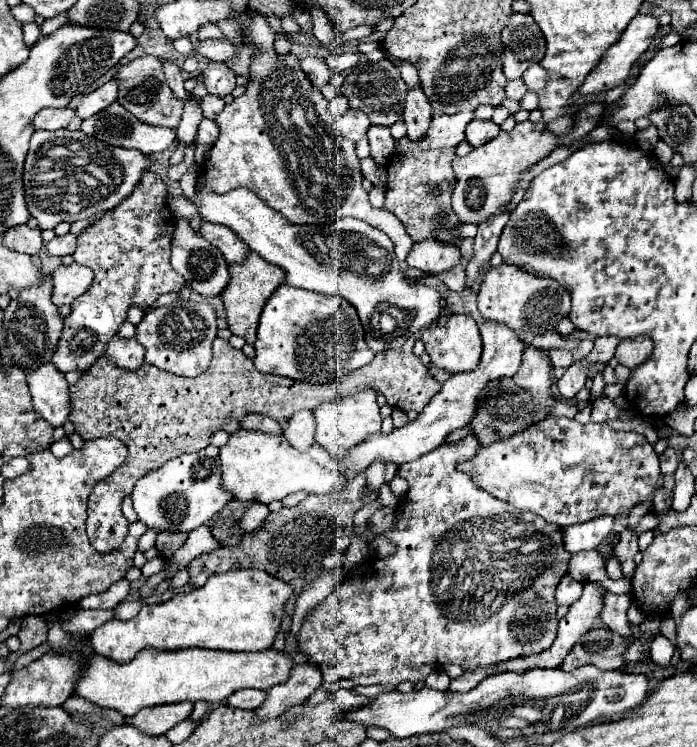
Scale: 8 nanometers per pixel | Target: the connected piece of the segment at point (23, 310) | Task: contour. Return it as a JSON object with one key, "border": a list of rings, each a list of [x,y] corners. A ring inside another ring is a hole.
{"border":[[[44,274],[44,280],[40,280],[40,284],[20,290],[18,298],[10,300],[8,308],[4,310],[4,332],[8,340],[8,350],[2,352],[4,364],[14,360],[24,368],[32,368],[52,358],[62,332],[62,318],[58,316],[58,308],[50,302],[50,294],[52,278]]]}

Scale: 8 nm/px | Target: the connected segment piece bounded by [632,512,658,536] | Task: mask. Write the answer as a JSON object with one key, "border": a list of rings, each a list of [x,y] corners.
{"border":[[[648,512],[642,520],[640,520],[640,524],[636,526],[636,528],[632,528],[632,532],[636,534],[636,536],[640,536],[642,532],[646,532],[646,530],[656,530],[658,528],[658,516],[654,514],[654,512]]]}

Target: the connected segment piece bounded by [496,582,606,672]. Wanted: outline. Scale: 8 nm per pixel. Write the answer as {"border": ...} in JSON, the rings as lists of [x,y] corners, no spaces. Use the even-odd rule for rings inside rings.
{"border":[[[586,582],[580,600],[576,600],[576,604],[570,606],[568,614],[558,622],[558,634],[556,634],[554,644],[548,650],[544,650],[544,652],[540,652],[536,656],[524,656],[520,660],[508,660],[508,662],[496,666],[496,672],[506,672],[506,670],[508,672],[512,672],[512,670],[514,672],[526,672],[530,668],[558,668],[562,664],[564,656],[572,650],[572,646],[582,638],[582,634],[586,634],[592,628],[592,622],[600,616],[600,610],[604,608],[604,592],[606,590],[604,590],[604,586],[600,582]]]}

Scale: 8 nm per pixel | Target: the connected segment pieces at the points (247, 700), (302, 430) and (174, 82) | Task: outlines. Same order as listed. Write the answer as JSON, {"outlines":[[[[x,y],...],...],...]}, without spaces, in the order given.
{"outlines":[[[[240,690],[234,692],[226,704],[232,708],[246,708],[246,710],[254,710],[258,708],[262,702],[266,700],[266,692],[264,690]]],[[[300,410],[282,424],[284,436],[298,450],[304,450],[314,444],[314,414],[310,410]]],[[[166,60],[164,62],[164,74],[166,74],[166,80],[172,88],[172,92],[184,102],[188,98],[188,92],[184,90],[184,80],[182,80],[182,70],[180,66],[174,62],[174,60]]]]}

